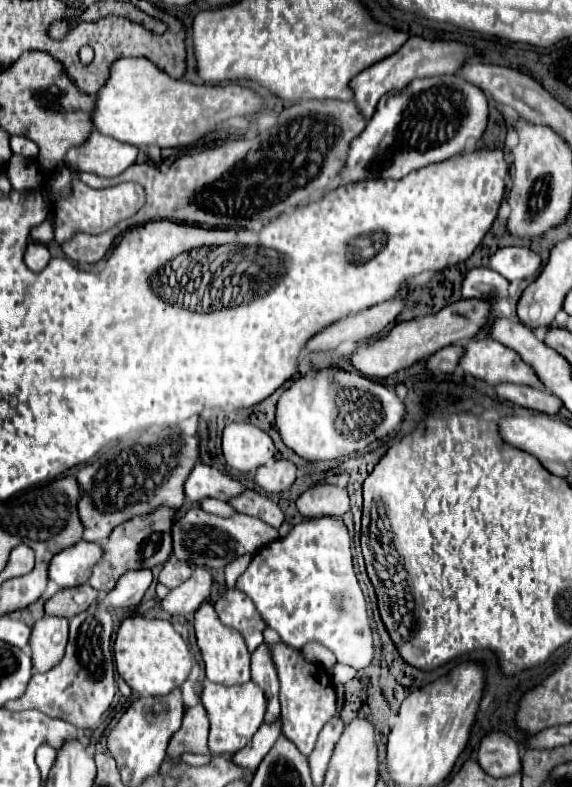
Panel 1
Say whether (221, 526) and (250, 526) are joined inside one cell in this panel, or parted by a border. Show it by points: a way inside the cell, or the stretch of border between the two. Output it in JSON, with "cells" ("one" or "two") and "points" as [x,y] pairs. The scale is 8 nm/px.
{"cells":"one","points":[[236,529]]}

